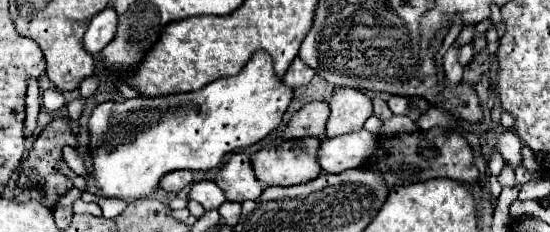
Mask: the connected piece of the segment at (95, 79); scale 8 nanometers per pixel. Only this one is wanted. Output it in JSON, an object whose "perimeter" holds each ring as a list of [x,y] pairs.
{"perimeter":[[[93,75],[81,81],[79,85],[80,94],[83,98],[90,97],[100,85],[100,77]]]}

